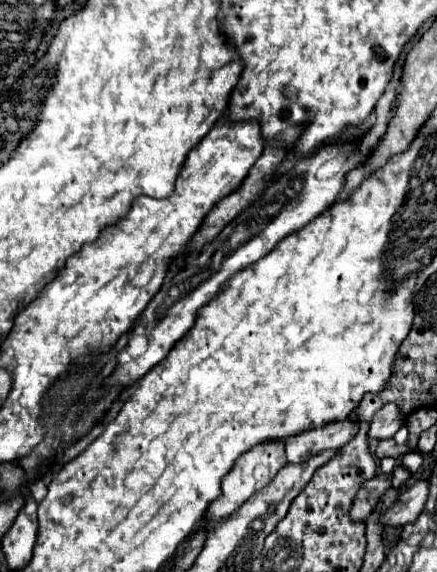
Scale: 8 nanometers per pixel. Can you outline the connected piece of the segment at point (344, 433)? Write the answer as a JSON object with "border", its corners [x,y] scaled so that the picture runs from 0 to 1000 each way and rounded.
{"border":[[[796,729],[783,736],[746,740],[741,747],[691,753],[682,760],[664,760],[654,771],[654,799],[664,809],[691,809],[714,795],[728,795],[746,785],[769,785],[792,778],[819,757],[815,729]]]}

